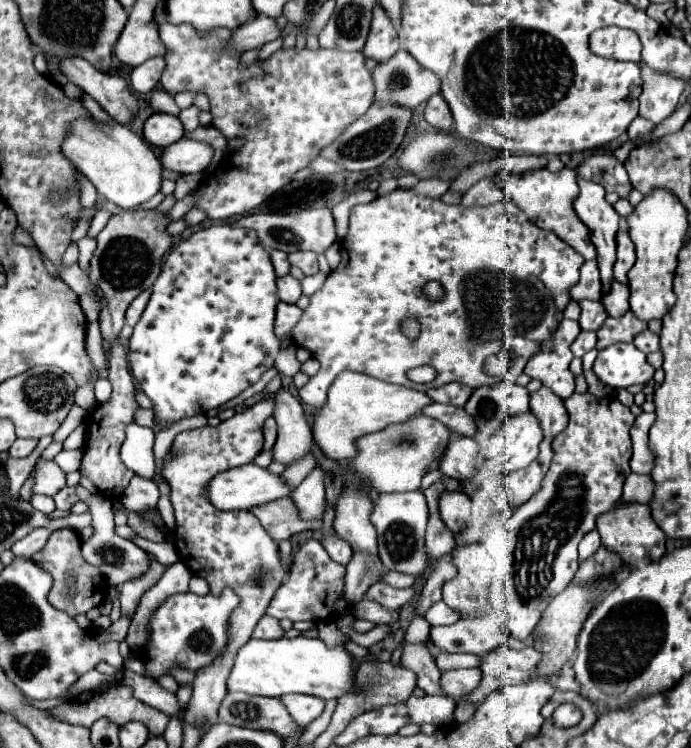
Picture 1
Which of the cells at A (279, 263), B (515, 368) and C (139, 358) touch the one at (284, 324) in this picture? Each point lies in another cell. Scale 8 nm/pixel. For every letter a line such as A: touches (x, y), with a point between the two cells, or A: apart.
A: apart
B: touches (296, 324)
C: touches (274, 322)

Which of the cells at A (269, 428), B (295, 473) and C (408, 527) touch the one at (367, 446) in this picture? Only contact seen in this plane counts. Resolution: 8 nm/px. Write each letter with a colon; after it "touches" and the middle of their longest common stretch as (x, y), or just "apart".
A: apart
B: apart
C: touches (399, 491)

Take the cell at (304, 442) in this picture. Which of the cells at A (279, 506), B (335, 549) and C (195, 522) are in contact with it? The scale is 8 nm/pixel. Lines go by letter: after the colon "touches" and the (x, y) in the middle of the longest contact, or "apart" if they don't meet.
A: apart
B: apart
C: touches (273, 405)

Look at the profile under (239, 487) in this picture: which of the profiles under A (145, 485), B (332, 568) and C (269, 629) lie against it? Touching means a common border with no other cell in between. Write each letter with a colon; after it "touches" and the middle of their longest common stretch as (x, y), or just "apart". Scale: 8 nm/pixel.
A: apart
B: apart
C: apart

